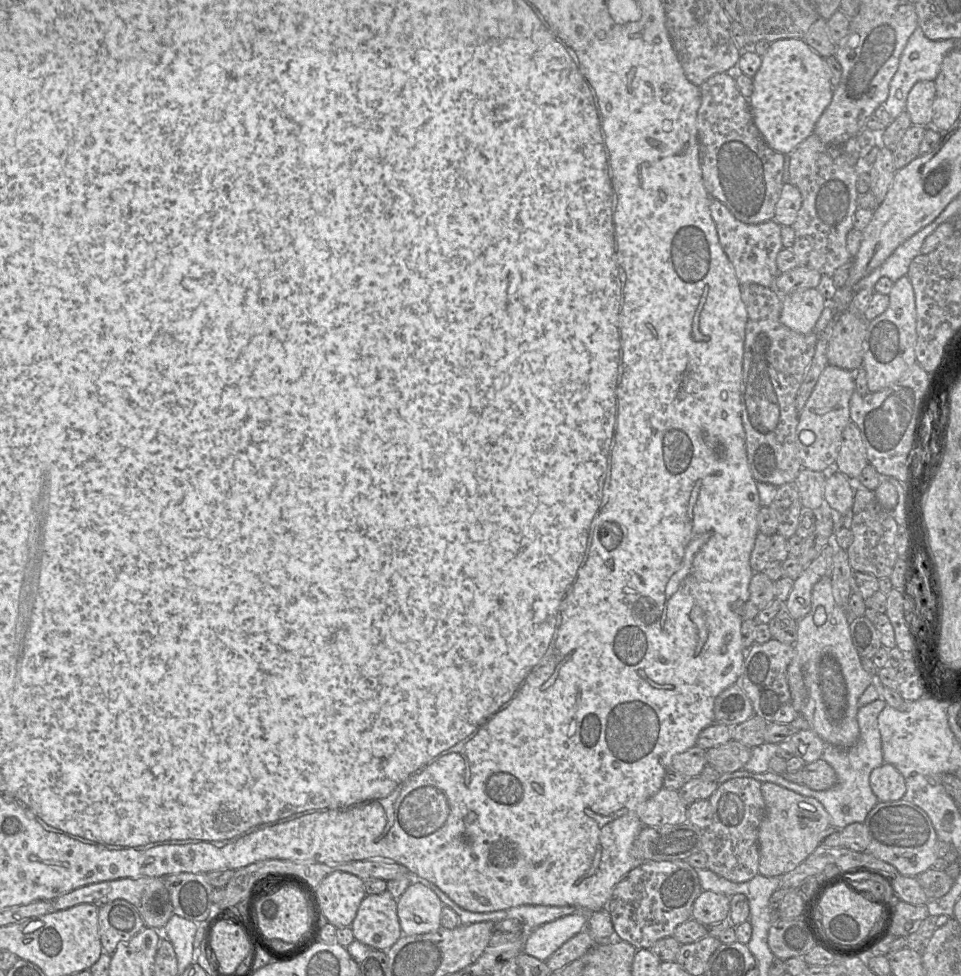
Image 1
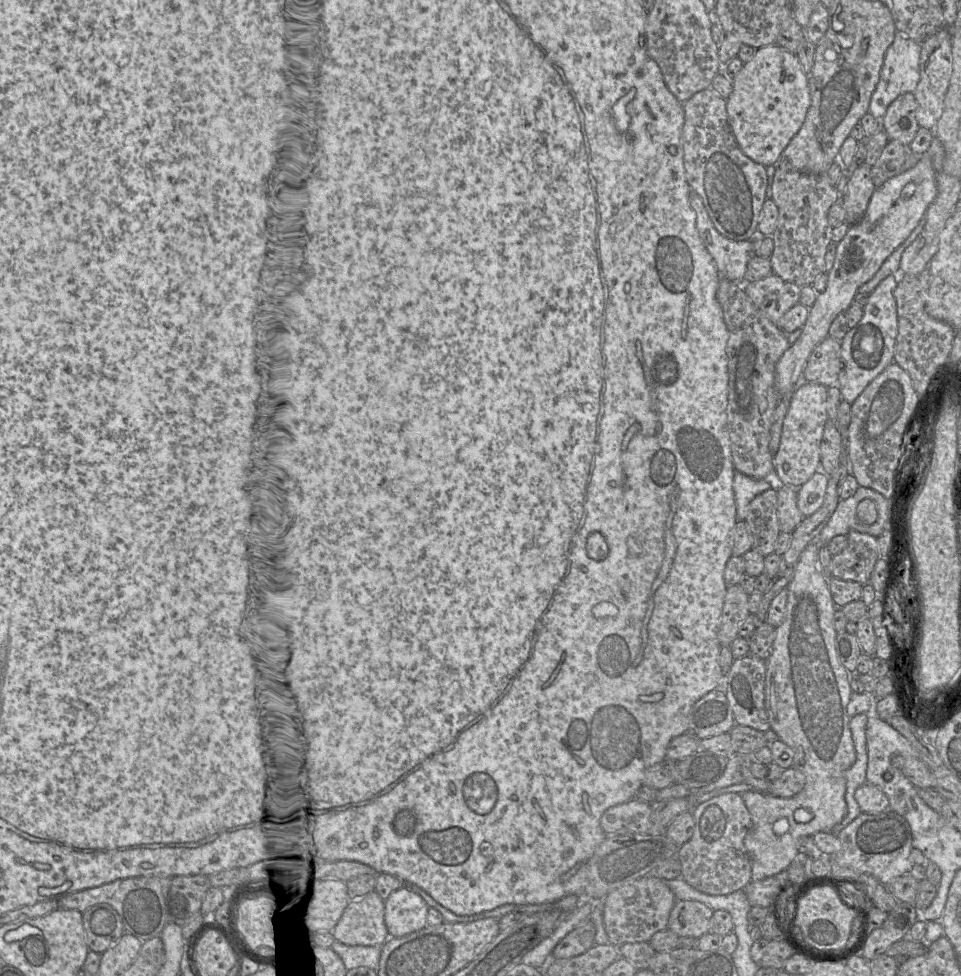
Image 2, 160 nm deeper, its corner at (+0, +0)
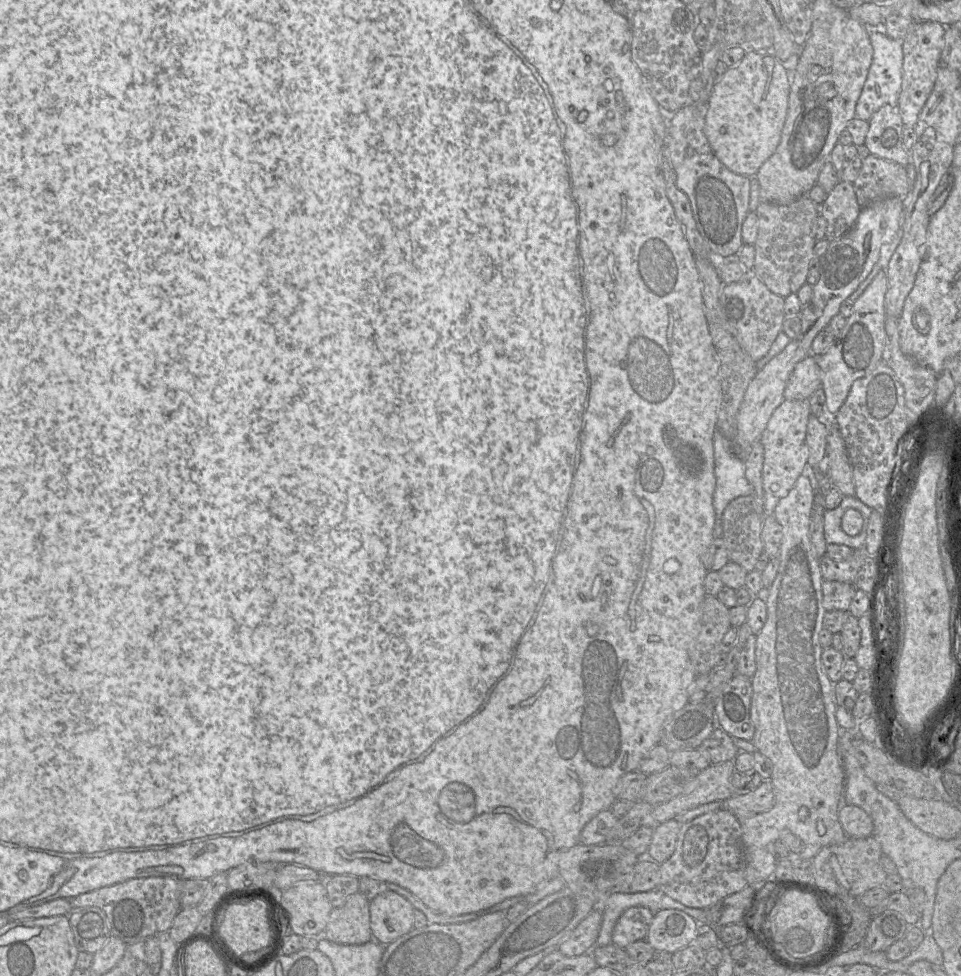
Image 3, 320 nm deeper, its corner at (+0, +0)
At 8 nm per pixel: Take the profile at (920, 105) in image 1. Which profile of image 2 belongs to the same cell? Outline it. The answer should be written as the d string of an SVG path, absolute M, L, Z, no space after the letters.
M912 92L898 96L881 118L882 129L889 140L898 140L909 145L920 126L916 119L918 103Z

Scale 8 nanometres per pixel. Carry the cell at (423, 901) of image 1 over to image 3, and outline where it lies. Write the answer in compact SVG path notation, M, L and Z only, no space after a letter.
M387 890L370 901L372 941L388 945L409 933L413 927L415 907L403 896Z

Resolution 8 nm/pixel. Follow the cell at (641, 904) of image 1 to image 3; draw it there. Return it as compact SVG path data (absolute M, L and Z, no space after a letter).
M642 906L630 907L617 920L612 932L612 944L625 948L638 940L646 939L654 912Z

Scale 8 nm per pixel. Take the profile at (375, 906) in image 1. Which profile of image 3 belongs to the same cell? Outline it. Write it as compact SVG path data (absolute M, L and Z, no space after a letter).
M359 892L350 895L341 907L332 909L321 937L345 945L372 941L370 901Z

